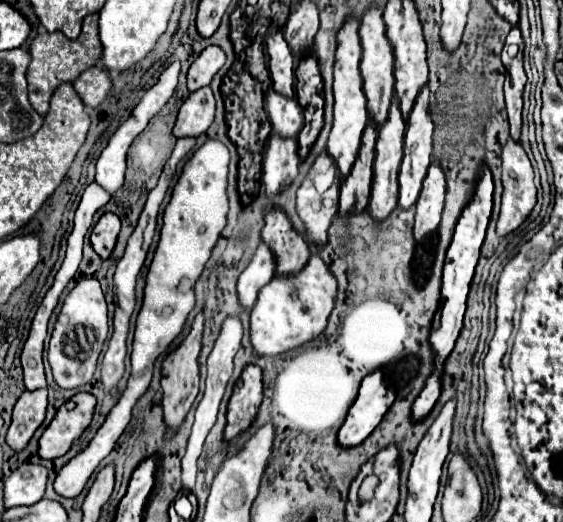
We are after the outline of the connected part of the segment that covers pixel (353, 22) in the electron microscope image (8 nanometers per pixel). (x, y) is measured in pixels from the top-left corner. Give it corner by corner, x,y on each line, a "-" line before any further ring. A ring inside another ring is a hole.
356,16
346,18
342,28
338,30
336,40
336,64
334,64
334,124
328,136
328,154
334,158
342,178
348,176
360,148
360,138
366,128
368,116
366,116
366,96
362,96
362,76
358,72
358,64
362,58
362,46
358,40
358,28
360,22

